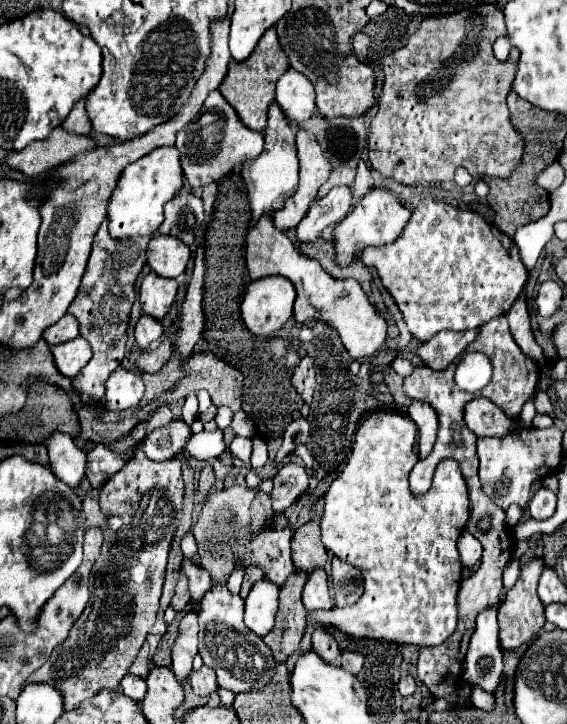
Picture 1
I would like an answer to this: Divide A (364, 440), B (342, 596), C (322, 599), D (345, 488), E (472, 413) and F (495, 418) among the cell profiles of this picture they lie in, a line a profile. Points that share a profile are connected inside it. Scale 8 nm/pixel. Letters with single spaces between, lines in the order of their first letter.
A D
B
C
E F

